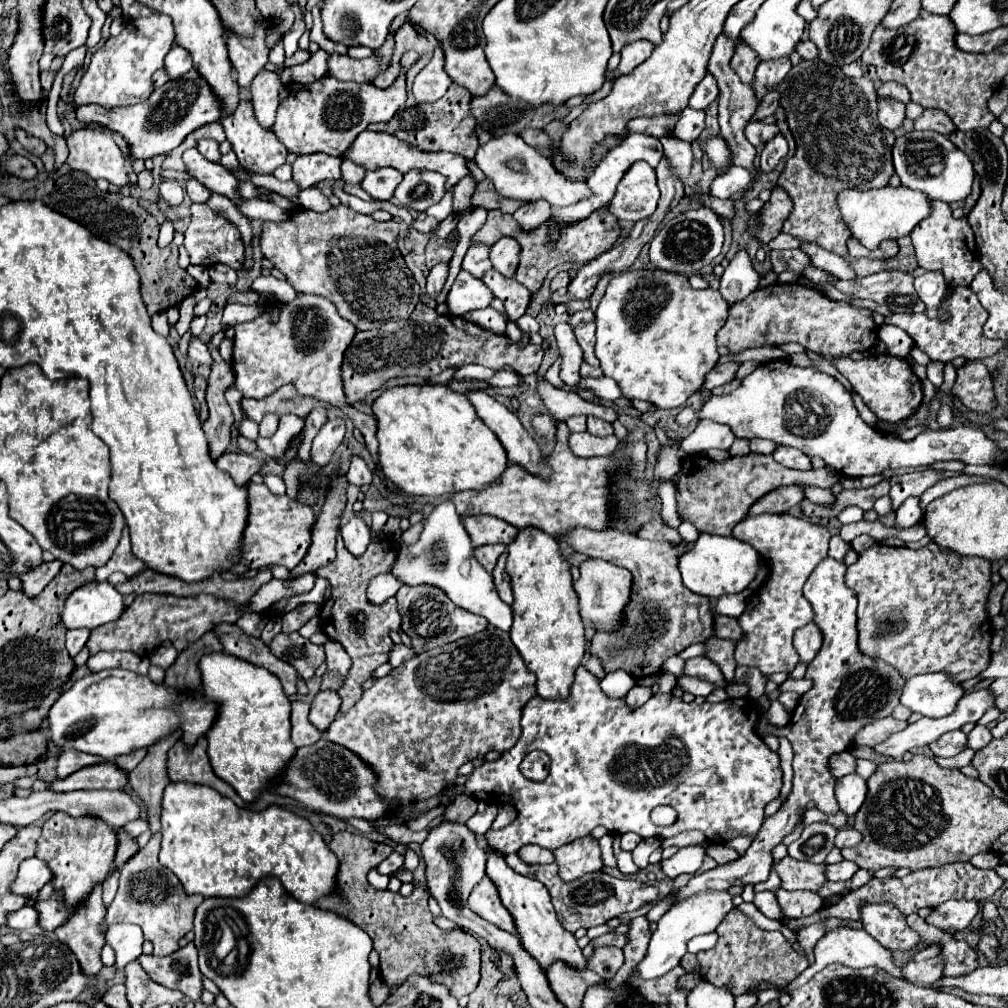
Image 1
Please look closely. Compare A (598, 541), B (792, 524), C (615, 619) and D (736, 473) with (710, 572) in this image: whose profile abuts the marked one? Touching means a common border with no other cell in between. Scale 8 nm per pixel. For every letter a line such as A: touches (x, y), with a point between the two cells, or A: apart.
A: touches (684, 584)
B: touches (750, 545)
C: apart
D: touches (715, 533)

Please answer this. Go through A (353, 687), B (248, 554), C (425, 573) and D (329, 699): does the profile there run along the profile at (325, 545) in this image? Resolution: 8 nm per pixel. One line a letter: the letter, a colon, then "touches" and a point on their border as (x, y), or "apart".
A: touches (333, 559)
B: touches (309, 545)
C: apart
D: apart

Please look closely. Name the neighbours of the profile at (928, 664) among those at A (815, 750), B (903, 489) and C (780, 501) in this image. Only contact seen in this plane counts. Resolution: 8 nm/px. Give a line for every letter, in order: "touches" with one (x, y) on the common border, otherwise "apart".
A: touches (857, 630)
B: apart
C: apart

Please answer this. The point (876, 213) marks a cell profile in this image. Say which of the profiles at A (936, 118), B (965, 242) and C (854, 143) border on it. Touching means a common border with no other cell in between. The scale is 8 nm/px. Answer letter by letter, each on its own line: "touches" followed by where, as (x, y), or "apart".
A: apart
B: touches (922, 219)
C: touches (840, 210)

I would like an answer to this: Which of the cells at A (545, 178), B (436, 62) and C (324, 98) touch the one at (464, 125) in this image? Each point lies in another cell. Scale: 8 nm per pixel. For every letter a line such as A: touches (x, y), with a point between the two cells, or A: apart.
A: touches (475, 152)
B: touches (437, 99)
C: touches (395, 113)

